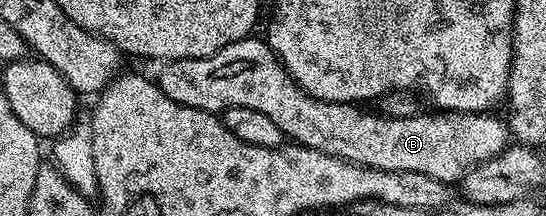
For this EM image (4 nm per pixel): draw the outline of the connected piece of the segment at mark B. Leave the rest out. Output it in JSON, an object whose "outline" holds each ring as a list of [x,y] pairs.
{"outline":[[[246,38],[244,40],[237,40],[234,44],[228,44],[223,50],[219,50],[214,56],[207,58],[195,58],[194,60],[171,60],[164,65],[165,68],[158,76],[155,76],[155,82],[163,90],[163,94],[167,94],[167,98],[171,98],[171,102],[179,102],[183,106],[191,106],[195,110],[203,110],[204,112],[212,112],[214,114],[224,114],[231,106],[247,106],[251,110],[259,110],[259,114],[267,114],[267,118],[271,118],[271,122],[275,122],[275,126],[279,126],[279,130],[283,133],[292,143],[302,144],[311,150],[319,150],[323,154],[331,154],[337,156],[341,160],[346,160],[352,164],[362,164],[364,168],[374,168],[375,170],[415,170],[415,174],[427,174],[436,180],[442,180],[444,184],[452,185],[454,182],[460,181],[466,174],[468,174],[476,164],[487,162],[491,158],[495,158],[505,148],[510,147],[511,133],[507,127],[506,121],[497,117],[497,114],[490,114],[488,112],[445,112],[444,114],[437,114],[441,116],[424,116],[418,114],[413,117],[395,118],[384,117],[376,114],[374,111],[364,112],[364,107],[358,106],[356,103],[352,104],[336,104],[330,100],[317,100],[311,94],[303,91],[295,81],[287,74],[287,70],[281,65],[280,60],[274,52],[269,49],[268,43],[264,39],[253,40],[254,38]]]}

